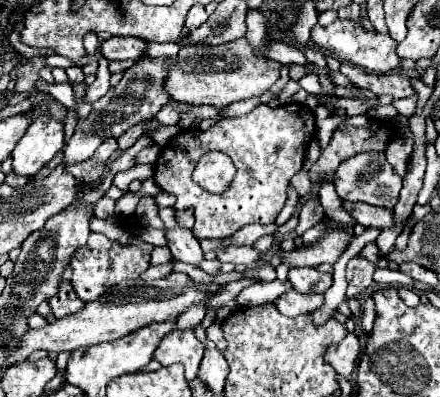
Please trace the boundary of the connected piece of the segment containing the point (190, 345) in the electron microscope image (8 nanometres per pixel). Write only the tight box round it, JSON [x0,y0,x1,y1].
[153,329,203,381]

